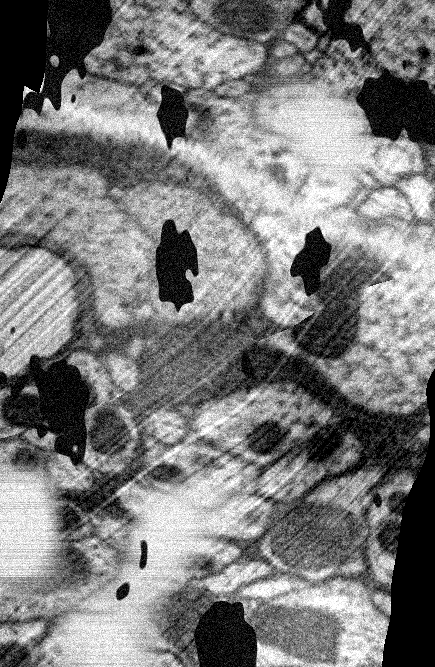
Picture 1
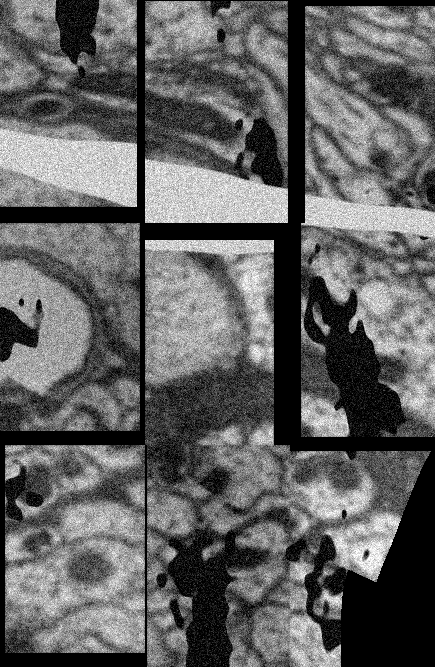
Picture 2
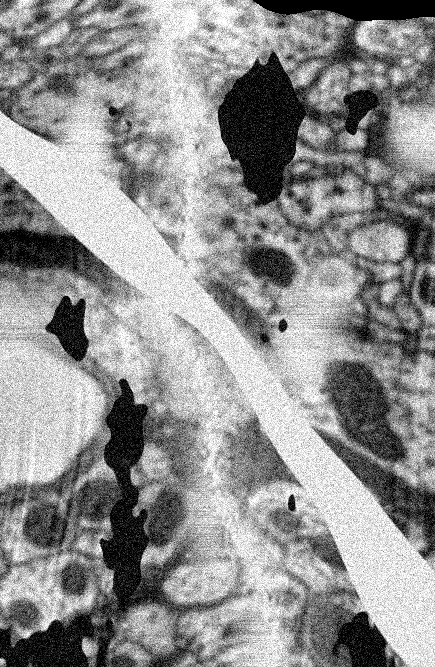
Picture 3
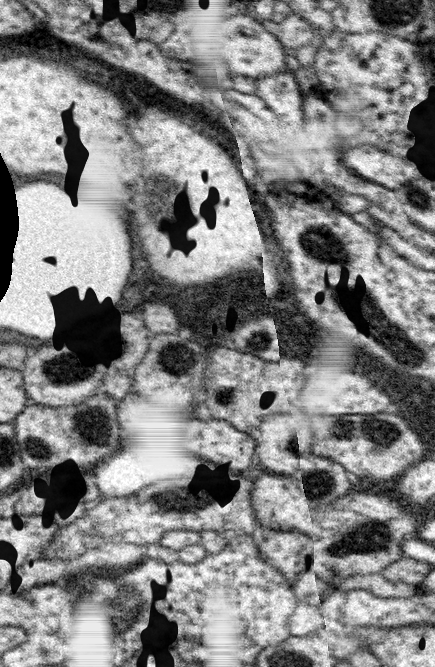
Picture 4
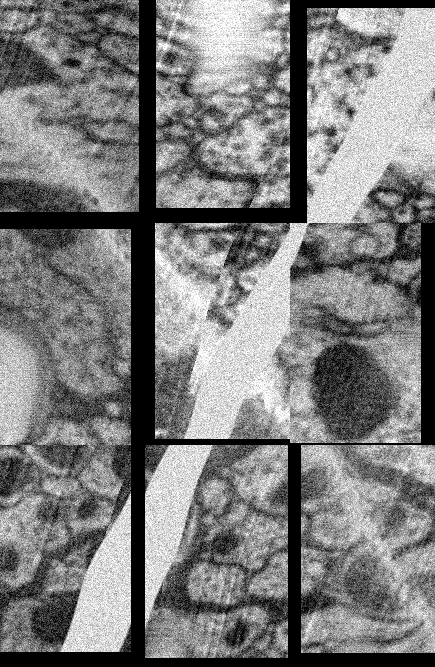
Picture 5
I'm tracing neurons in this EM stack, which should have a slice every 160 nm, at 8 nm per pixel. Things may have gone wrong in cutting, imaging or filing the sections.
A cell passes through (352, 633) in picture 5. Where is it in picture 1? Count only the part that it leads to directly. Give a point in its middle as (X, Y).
(232, 577)

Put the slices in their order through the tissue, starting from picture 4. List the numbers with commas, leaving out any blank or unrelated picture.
4, 2, 3, 1, 5

